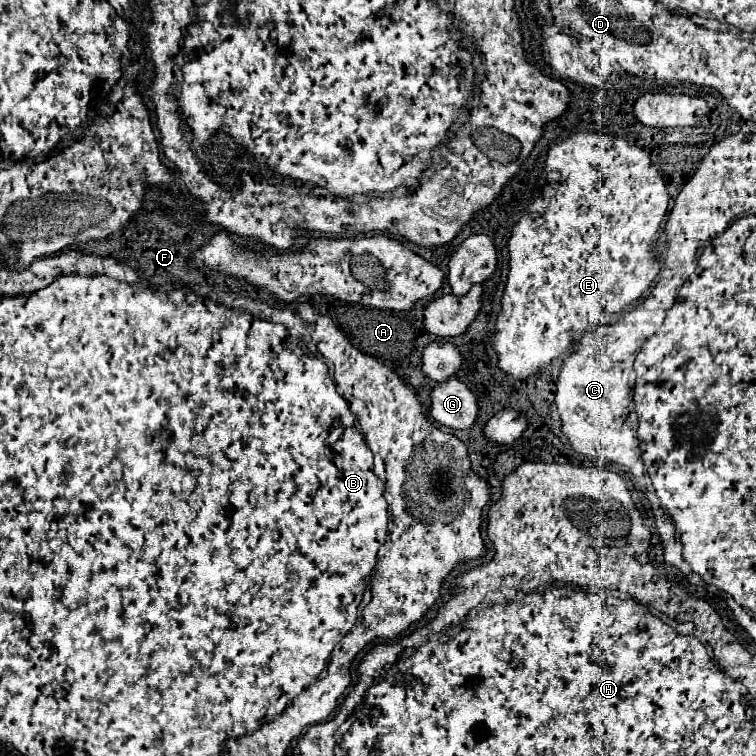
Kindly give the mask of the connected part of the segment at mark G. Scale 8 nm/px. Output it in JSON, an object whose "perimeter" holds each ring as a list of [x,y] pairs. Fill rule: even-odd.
{"perimeter":[[[449,377],[431,389],[429,415],[449,429],[469,429],[477,419],[477,397],[457,377]]]}

